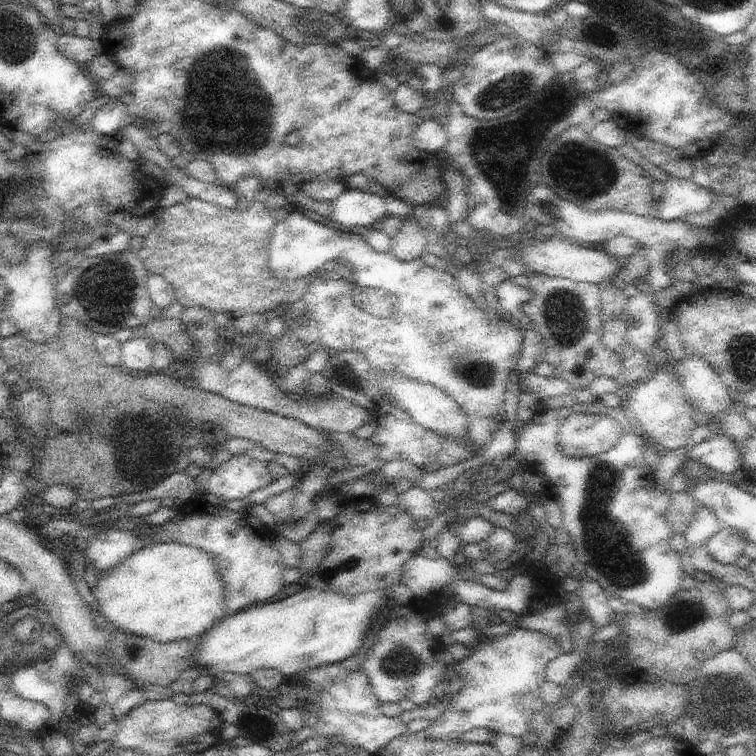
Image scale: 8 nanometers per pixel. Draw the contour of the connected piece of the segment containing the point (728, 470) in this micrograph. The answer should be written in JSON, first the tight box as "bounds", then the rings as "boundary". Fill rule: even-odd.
{"bounds":[687,430,743,474],"boundary":[[[725,430],[714,432],[704,442],[693,445],[687,460],[694,460],[711,470],[726,474],[734,474],[743,466],[742,454],[738,452],[734,440],[726,434]]]}

